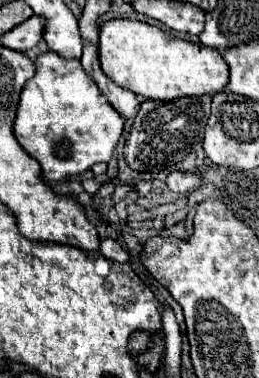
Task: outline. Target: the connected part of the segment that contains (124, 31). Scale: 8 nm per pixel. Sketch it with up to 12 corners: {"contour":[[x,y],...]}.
{"contour":[[137,20],[101,26],[103,72],[149,100],[217,94],[217,50]]}

